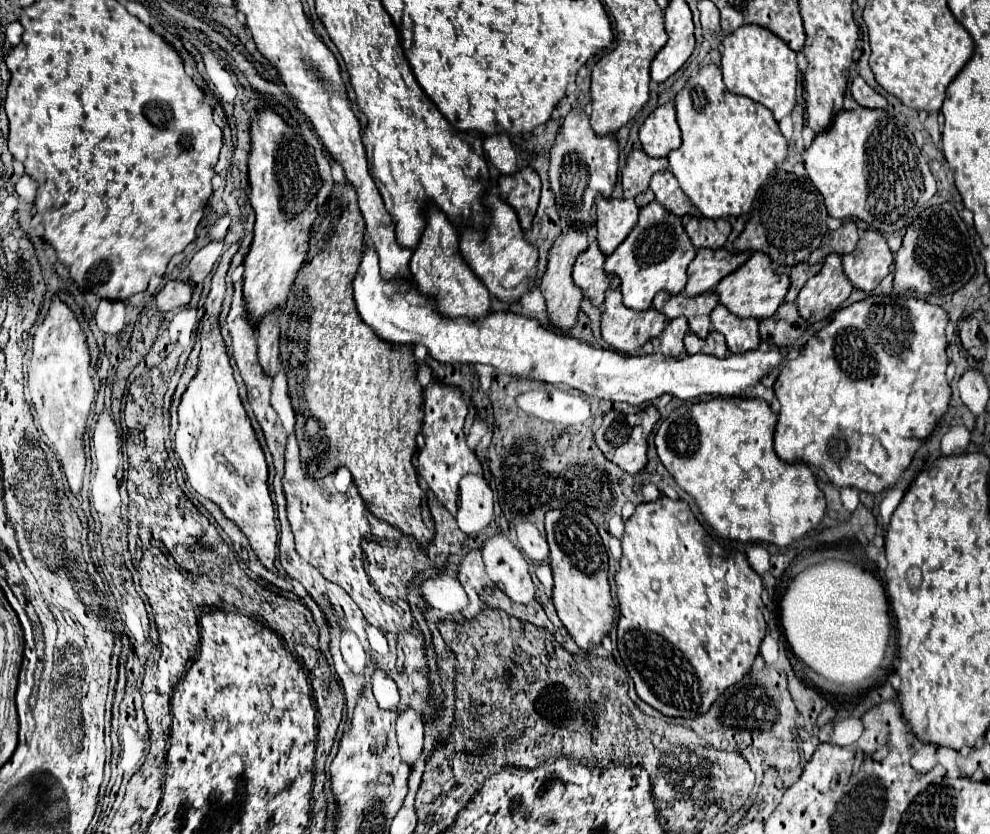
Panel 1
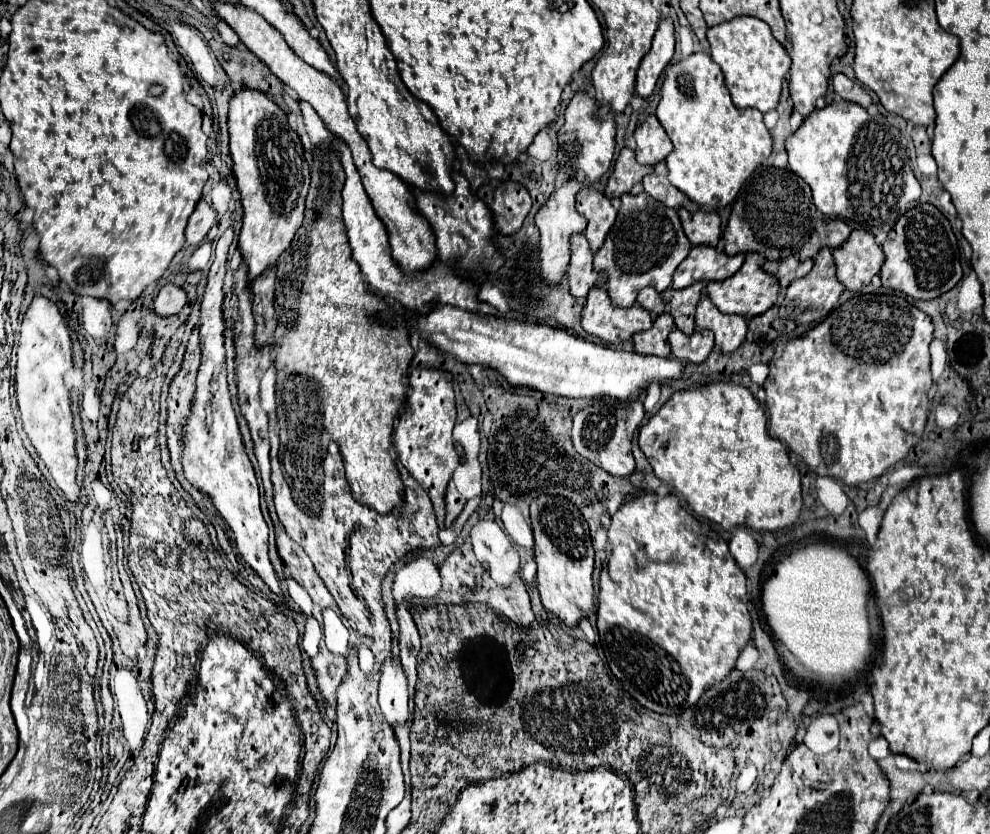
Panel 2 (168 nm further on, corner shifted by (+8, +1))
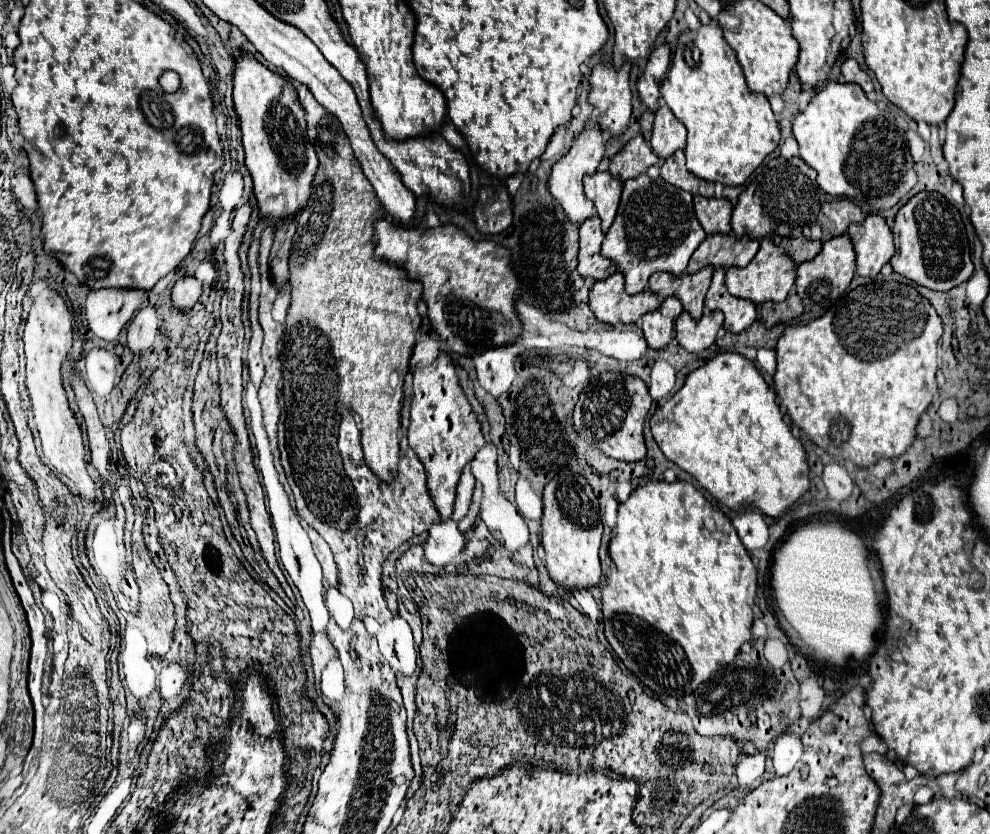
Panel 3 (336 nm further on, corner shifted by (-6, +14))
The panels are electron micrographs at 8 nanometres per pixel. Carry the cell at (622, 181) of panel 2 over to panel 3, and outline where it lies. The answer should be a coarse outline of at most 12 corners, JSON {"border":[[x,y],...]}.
{"border":[[639,134],[613,158],[617,180],[645,174],[657,164],[649,142]]}

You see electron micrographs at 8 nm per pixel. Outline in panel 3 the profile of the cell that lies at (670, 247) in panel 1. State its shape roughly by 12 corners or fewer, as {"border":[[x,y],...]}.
{"border":[[625,182],[601,254],[625,290],[683,274],[705,230],[691,194]]}

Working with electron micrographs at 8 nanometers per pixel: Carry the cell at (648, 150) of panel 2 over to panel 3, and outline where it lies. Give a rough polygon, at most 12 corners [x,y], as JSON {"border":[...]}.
{"border":[[665,104],[655,112],[651,148],[661,158],[685,148],[685,128]]}

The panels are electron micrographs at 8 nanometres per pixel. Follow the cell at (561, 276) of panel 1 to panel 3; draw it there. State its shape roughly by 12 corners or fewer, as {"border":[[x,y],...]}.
{"border":[[585,128],[553,166],[549,192],[575,224],[595,214],[583,176],[597,170],[605,140]]}

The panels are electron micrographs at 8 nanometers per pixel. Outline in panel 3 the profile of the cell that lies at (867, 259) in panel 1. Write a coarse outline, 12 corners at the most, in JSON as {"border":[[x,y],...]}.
{"border":[[883,218],[847,228],[857,274],[875,276],[895,254]]}

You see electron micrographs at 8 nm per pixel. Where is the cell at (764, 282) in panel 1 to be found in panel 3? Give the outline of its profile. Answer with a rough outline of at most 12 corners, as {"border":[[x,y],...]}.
{"border":[[771,238],[745,268],[729,268],[729,294],[783,302],[795,262]]}

